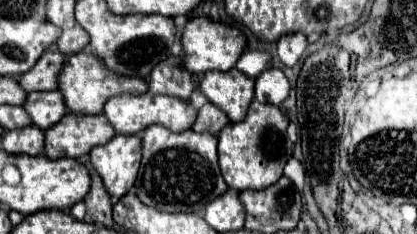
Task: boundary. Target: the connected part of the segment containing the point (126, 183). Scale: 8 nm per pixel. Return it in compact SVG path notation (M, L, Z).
M115 135L109 143L91 151L91 163L103 177L113 199L121 199L135 183L141 163L141 135Z

